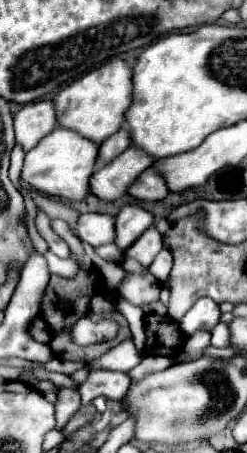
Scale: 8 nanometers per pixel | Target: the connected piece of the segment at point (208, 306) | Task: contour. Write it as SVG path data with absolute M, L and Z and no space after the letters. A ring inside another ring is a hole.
M199 298L193 308L179 320L179 326L185 334L193 334L197 330L207 330L211 332L213 326L219 322L221 318L221 310L219 304L209 300L209 298Z

